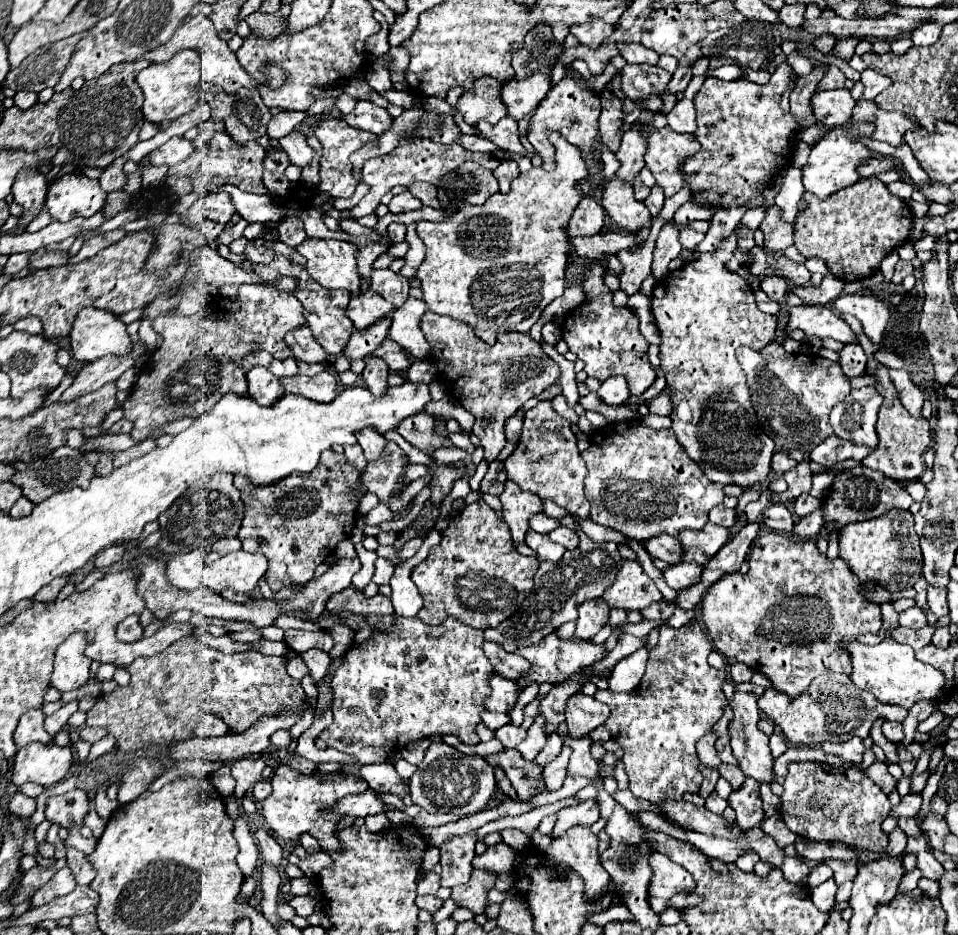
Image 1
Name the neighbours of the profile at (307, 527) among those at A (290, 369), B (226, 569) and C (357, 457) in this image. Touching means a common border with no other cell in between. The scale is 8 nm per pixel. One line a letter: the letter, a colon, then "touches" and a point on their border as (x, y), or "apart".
A: apart
B: touches (262, 555)
C: touches (350, 464)

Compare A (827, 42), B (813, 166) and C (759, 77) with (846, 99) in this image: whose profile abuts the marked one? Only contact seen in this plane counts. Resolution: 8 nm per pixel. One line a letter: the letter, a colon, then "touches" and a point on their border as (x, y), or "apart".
A: apart
B: touches (840, 125)
C: apart

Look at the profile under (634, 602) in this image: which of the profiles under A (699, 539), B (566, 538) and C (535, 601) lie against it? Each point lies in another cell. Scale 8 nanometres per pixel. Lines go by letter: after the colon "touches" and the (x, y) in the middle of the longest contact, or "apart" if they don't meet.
A: apart
B: apart
C: touches (614, 578)

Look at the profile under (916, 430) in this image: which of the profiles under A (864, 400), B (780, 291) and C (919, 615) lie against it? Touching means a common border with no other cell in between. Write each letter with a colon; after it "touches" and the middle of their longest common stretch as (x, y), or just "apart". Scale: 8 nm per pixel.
A: touches (877, 415)
B: apart
C: apart

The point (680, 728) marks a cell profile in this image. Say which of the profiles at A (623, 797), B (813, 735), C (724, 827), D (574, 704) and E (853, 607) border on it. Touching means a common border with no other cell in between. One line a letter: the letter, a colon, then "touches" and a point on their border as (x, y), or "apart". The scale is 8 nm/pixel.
A: touches (642, 798)
B: apart
C: touches (671, 799)
D: touches (605, 704)
E: touches (707, 633)

